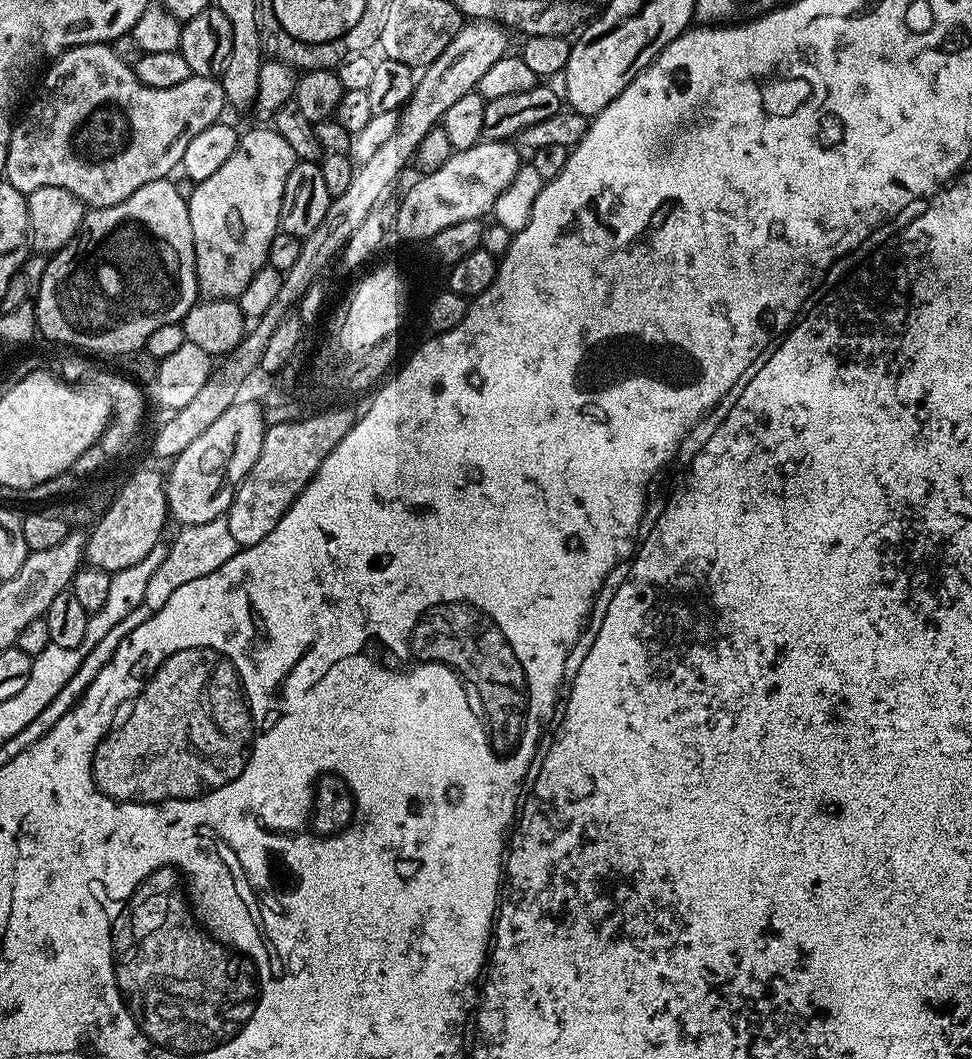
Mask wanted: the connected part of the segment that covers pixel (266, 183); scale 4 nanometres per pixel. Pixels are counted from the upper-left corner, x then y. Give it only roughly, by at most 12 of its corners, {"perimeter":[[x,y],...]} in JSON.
{"perimeter":[[275,127],[187,193],[196,287],[238,298],[267,265],[297,163]]}

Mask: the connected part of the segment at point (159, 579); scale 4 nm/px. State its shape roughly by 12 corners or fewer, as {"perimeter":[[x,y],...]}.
{"perimeter":[[227,519],[189,524],[150,576],[143,607],[214,574],[238,551]]}

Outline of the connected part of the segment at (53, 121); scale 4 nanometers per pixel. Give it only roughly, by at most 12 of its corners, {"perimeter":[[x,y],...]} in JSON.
{"perimeter":[[65,48],[2,176],[89,209],[171,177],[227,105],[217,77],[146,87]]}

